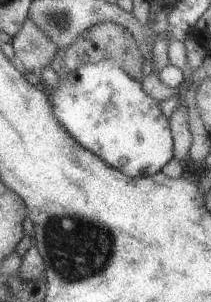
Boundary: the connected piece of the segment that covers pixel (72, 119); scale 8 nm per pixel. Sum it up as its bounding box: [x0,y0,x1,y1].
[47,58,173,178]

